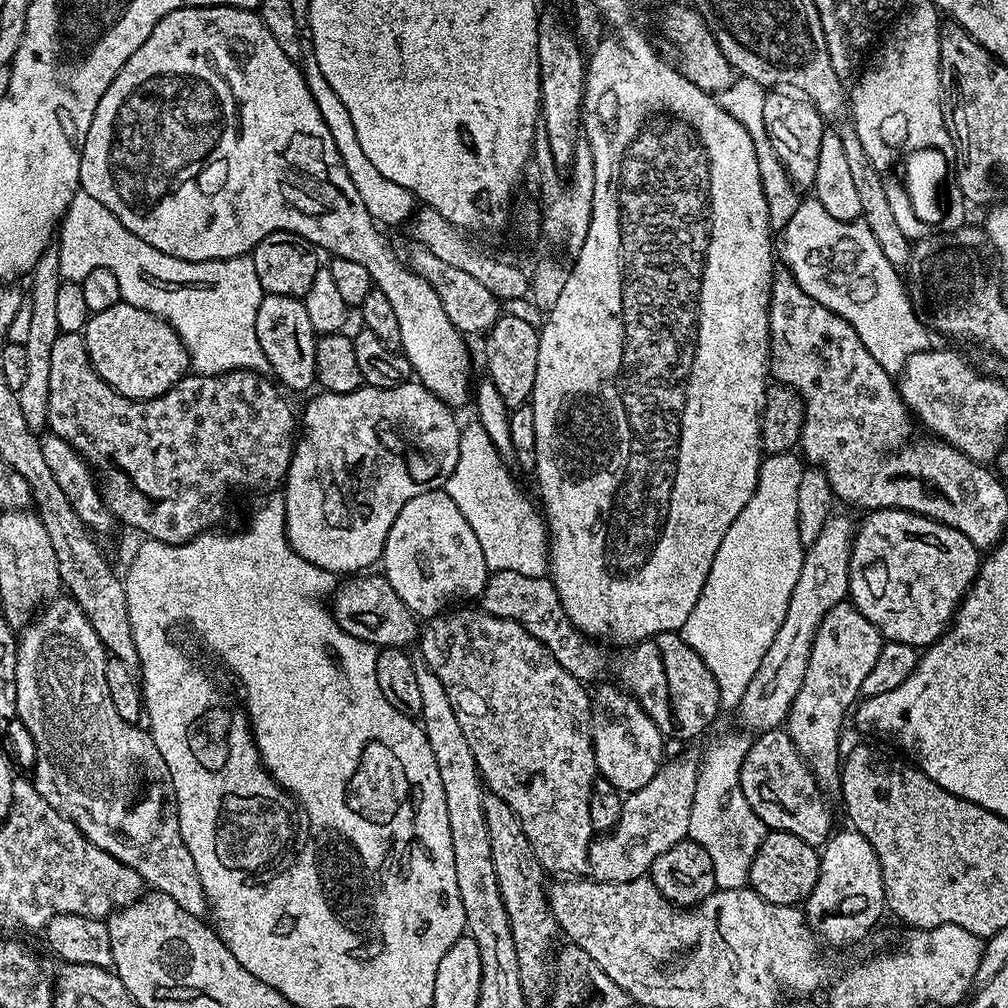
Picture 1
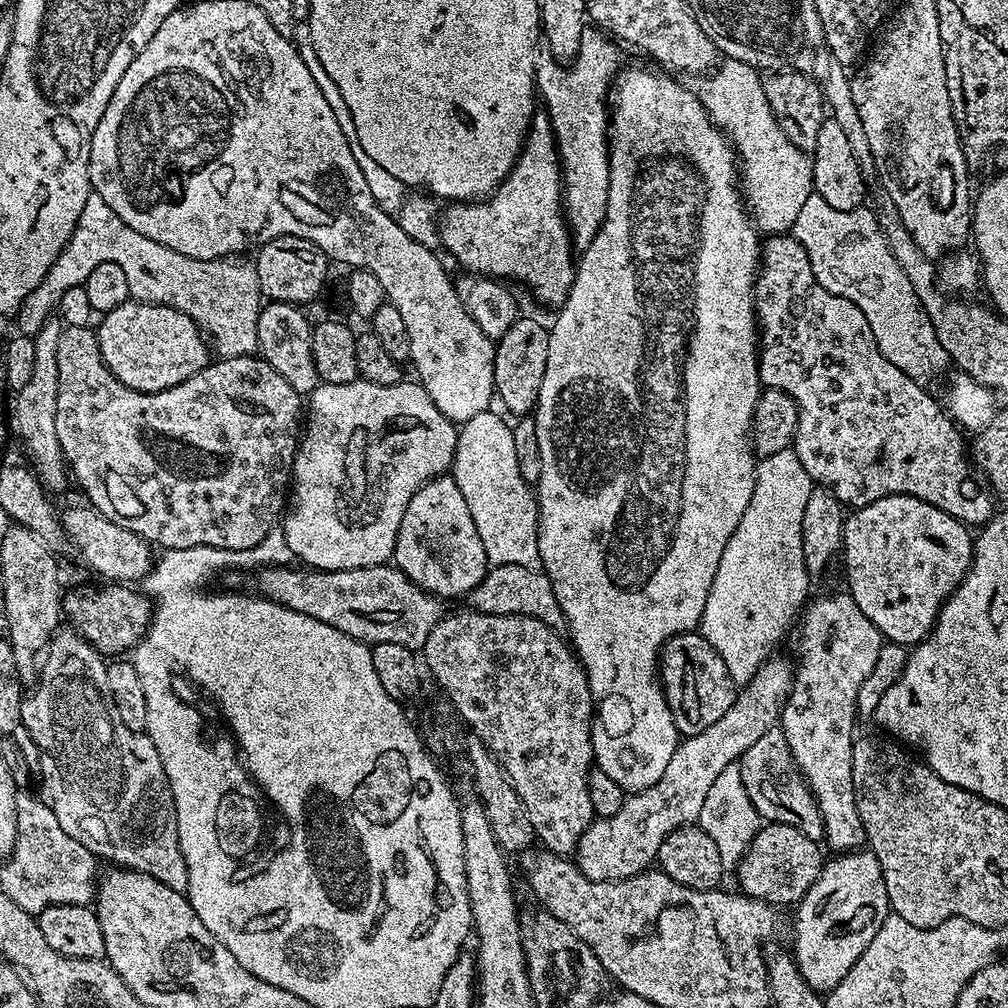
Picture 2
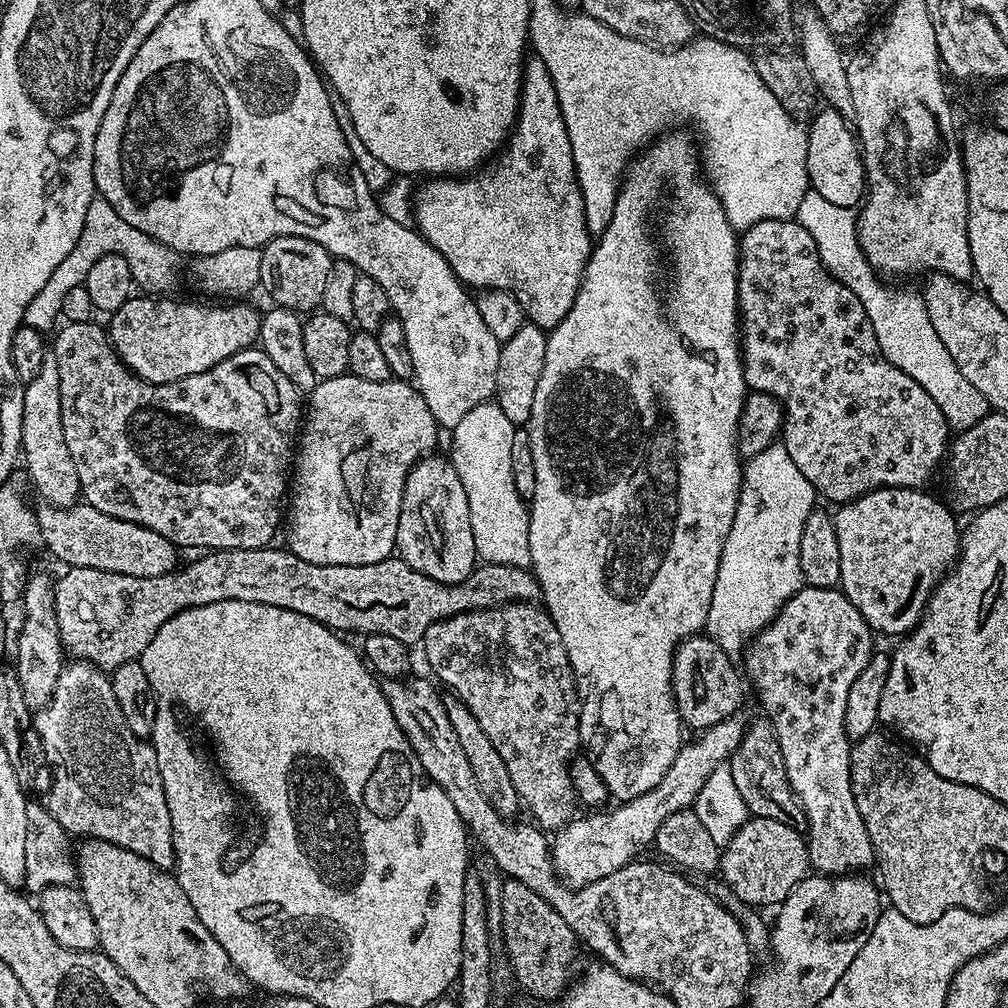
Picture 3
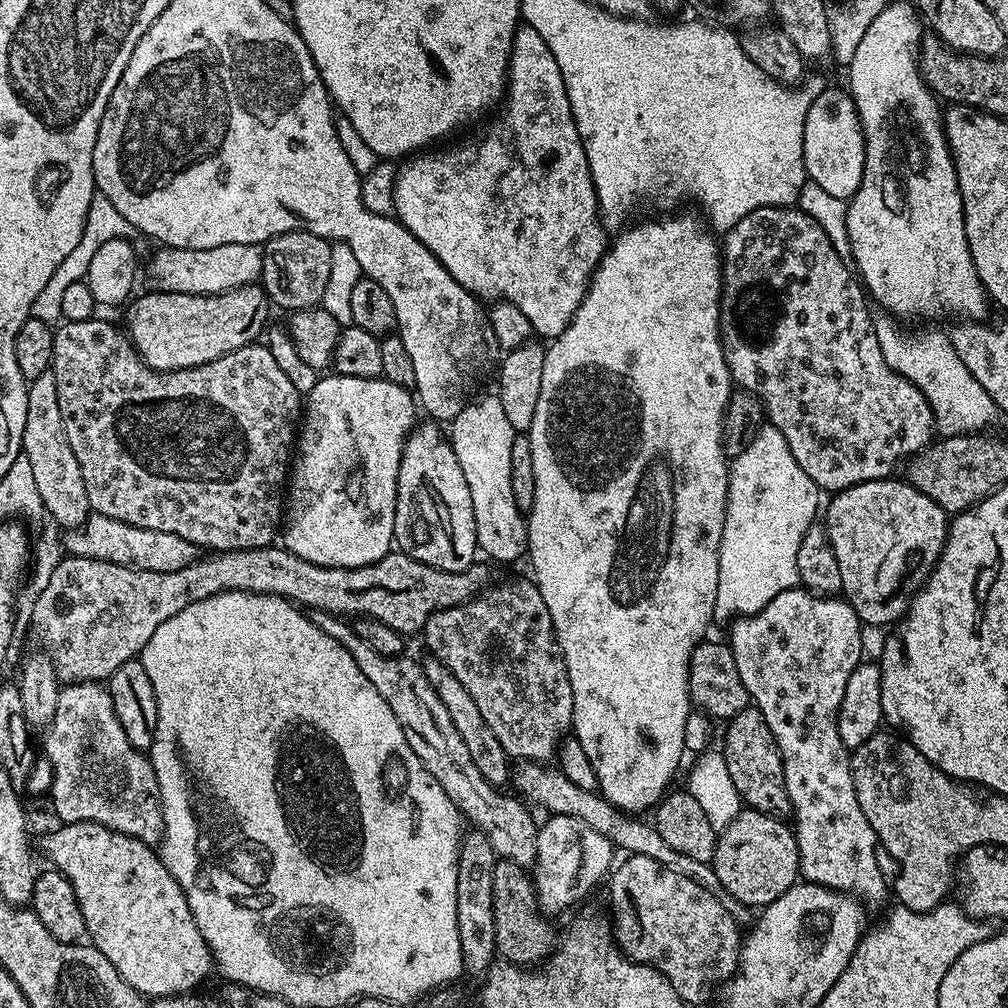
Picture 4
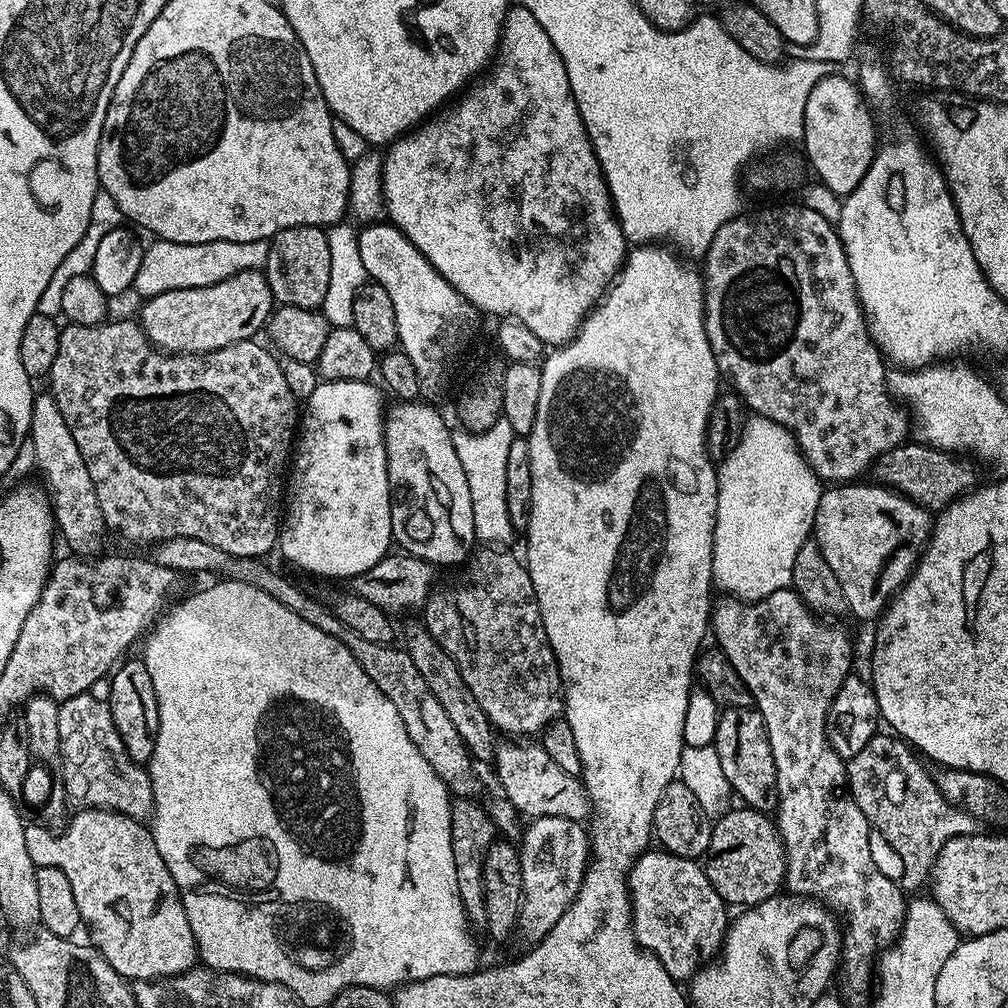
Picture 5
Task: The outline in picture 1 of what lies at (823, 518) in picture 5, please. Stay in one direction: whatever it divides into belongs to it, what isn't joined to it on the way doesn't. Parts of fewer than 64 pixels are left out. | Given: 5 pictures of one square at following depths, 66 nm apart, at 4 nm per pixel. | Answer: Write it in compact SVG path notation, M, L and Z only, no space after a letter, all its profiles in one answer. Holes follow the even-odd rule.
M877 508L855 529L848 590L851 603L888 642L927 649L948 630L960 601L976 581L982 552L959 532L906 508Z

